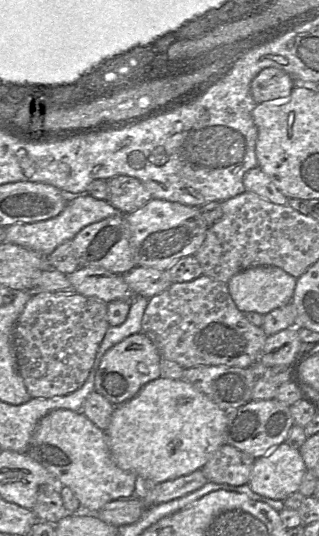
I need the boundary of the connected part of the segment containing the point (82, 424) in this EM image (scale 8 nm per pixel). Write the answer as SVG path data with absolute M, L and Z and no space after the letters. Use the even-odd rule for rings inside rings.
M57 409L47 414L36 426L24 453L75 493L82 508L76 515L97 513L111 501L134 496L138 475L117 466L106 433L82 412Z

